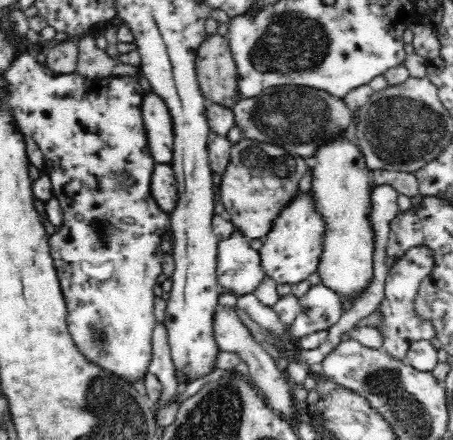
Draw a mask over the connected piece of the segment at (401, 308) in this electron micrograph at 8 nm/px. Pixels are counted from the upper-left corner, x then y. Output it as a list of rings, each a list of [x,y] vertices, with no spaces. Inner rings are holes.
[[[412,246],[402,258],[398,258],[388,269],[386,284],[384,284],[384,300],[380,302],[383,321],[381,327],[377,329],[383,336],[382,349],[396,360],[405,361],[412,342],[416,340],[429,341],[436,334],[435,326],[429,320],[422,320],[415,313],[413,303],[422,280],[432,274],[434,258],[432,250],[428,247]]]

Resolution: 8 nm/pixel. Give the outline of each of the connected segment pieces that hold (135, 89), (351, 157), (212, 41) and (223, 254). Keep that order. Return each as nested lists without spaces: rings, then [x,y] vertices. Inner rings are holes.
[[[29,53],[18,55],[4,72],[4,81],[8,85],[8,94],[2,98],[2,107],[8,107],[14,115],[14,121],[25,136],[30,136],[44,155],[45,173],[51,180],[52,194],[58,199],[60,207],[64,212],[64,220],[58,232],[49,236],[51,248],[50,256],[60,281],[63,297],[66,301],[68,330],[79,352],[118,377],[133,383],[135,380],[148,374],[148,365],[152,359],[152,333],[157,323],[154,315],[154,286],[158,282],[158,276],[162,274],[162,262],[164,262],[164,251],[160,248],[161,236],[168,230],[170,216],[163,212],[154,197],[150,195],[150,182],[156,161],[151,156],[148,140],[142,119],[142,102],[145,91],[142,90],[138,78],[134,76],[110,76],[104,78],[89,79],[75,72],[73,74],[59,74],[50,70],[45,64],[38,63]]]
[[[344,132],[324,144],[318,146],[314,156],[308,161],[312,170],[311,195],[314,199],[316,211],[322,215],[325,223],[325,231],[322,239],[323,249],[320,255],[320,262],[317,272],[320,275],[321,283],[330,290],[340,295],[342,301],[355,300],[368,288],[372,280],[374,254],[374,231],[369,215],[371,214],[371,191],[373,180],[370,178],[370,169],[366,166],[364,155],[360,148],[345,138]]]
[[[206,35],[196,51],[196,77],[207,102],[233,109],[242,100],[238,70],[226,37]]]
[[[237,229],[217,246],[217,281],[236,295],[253,293],[264,280],[261,256]]]

